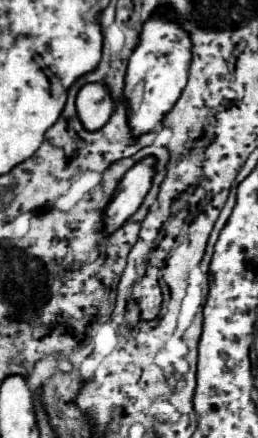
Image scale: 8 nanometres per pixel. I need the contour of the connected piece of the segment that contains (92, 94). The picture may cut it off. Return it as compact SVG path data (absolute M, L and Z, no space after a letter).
M101 82L85 84L77 94L77 114L87 130L99 130L113 114L113 98Z

